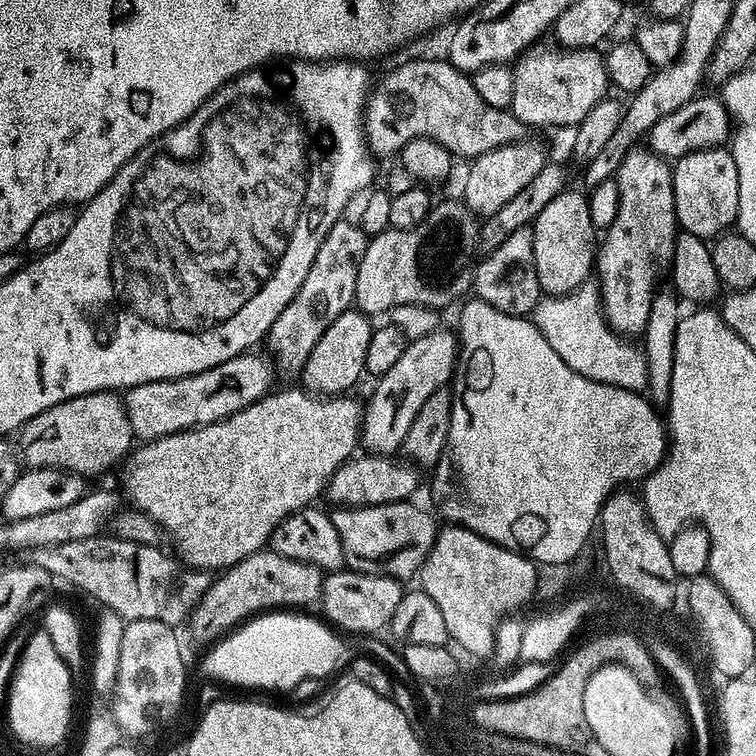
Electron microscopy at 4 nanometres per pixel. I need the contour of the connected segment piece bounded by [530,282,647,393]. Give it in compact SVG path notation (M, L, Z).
M586 282L565 296L544 296L536 304L530 319L542 330L546 342L554 346L558 358L578 374L594 382L618 386L622 390L643 393L647 389L647 362L643 351L631 339L620 336L604 321L600 289Z

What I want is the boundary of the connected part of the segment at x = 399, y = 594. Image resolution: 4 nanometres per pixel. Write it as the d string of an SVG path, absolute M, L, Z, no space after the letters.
M337 570L325 575L318 604L319 607L324 607L324 613L322 613L323 619L329 625L339 629L341 633L372 632L368 634L376 634L379 633L376 632L379 628L387 629L391 625L394 610L398 608L398 602L404 596L405 591L405 585L401 581L390 578L389 576L375 576L374 574L354 572L351 570Z

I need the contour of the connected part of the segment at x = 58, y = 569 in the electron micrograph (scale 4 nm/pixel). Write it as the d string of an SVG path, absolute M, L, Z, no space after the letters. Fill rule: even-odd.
M101 534L90 538L78 538L78 542L58 542L50 546L38 546L27 553L27 563L42 566L53 581L65 580L80 592L93 596L109 612L117 612L125 622L138 619L157 619L171 626L179 626L191 617L198 602L206 594L210 583L207 571L185 566L175 555L164 553L163 547L155 548L138 542L119 540L111 534Z

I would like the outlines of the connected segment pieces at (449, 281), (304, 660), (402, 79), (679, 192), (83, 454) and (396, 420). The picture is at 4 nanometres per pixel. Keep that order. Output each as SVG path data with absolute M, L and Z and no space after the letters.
M459 199L444 200L441 204L439 201L432 213L418 226L410 230L389 228L387 232L371 237L366 246L366 254L362 254L362 262L358 266L355 307L369 317L376 318L379 312L388 314L393 308L419 306L429 310L444 310L447 304L455 305L461 299L459 296L472 288L481 225L481 221Z
M272 610L267 614L239 625L231 634L225 635L219 642L213 643L212 648L204 656L200 668L212 682L226 684L245 684L248 688L285 688L291 690L303 679L325 679L331 672L347 665L353 659L354 651L347 644L345 637L335 627L329 626L323 619L315 620L308 614L297 614L292 610Z
M447 59L440 60L408 60L388 72L380 81L375 81L369 91L368 102L364 106L364 138L368 141L368 151L373 157L395 157L414 138L430 138L442 142L453 157L468 156L475 158L495 148L507 144L515 144L525 139L526 126L513 112L506 108L490 106L490 102L482 99L482 94L474 90L469 73L459 72Z
M727 147L707 148L701 152L691 152L682 157L681 160L672 164L672 185L674 186L674 206L676 207L676 222L683 231L702 236L705 238L715 238L731 229L736 223L736 215L738 214L738 166L734 166L734 158L731 151Z
M115 391L91 392L42 410L19 429L18 452L28 468L61 468L91 478L119 465L133 451L134 437L123 399Z
M441 326L417 340L408 341L406 350L386 374L375 381L376 389L372 397L362 408L360 438L369 453L378 456L392 456L404 447L406 434L410 434L410 425L418 410L434 394L434 390L445 387L451 381L456 370L458 336L455 331L447 332Z

